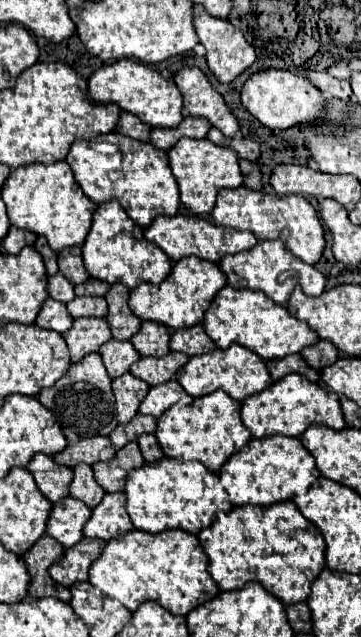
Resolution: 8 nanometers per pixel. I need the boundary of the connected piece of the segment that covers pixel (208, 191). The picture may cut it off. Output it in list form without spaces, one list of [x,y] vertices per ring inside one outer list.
[[[181,137],[181,141],[167,151],[167,155],[169,155],[169,167],[177,179],[181,203],[195,215],[211,213],[219,189],[223,187],[233,189],[243,183],[239,163],[237,163],[239,155],[229,147],[219,147],[211,143],[209,139]]]

